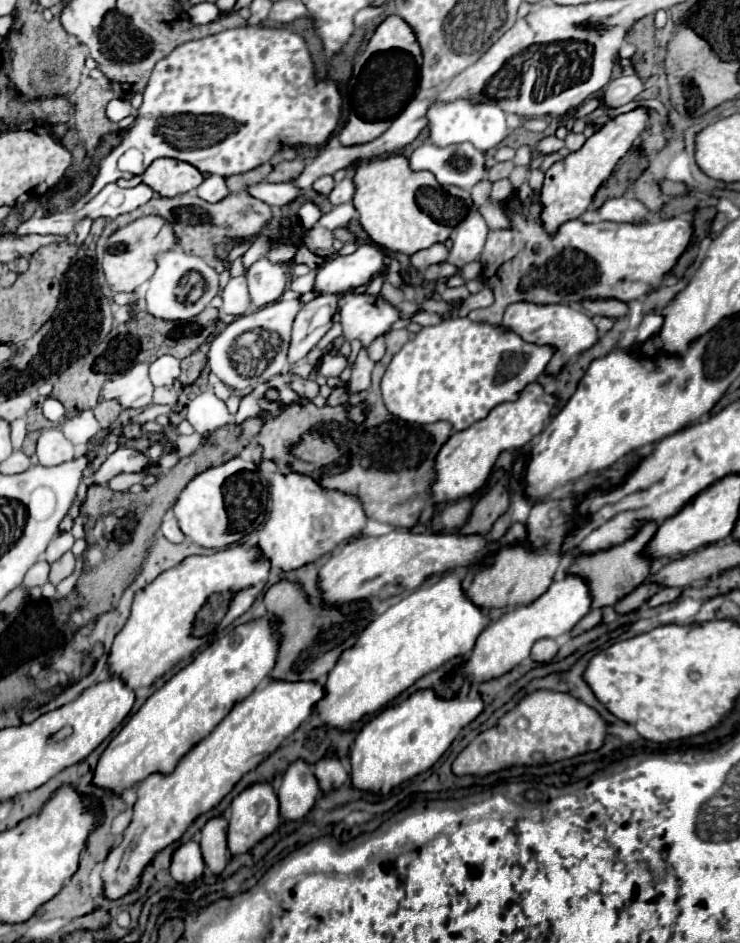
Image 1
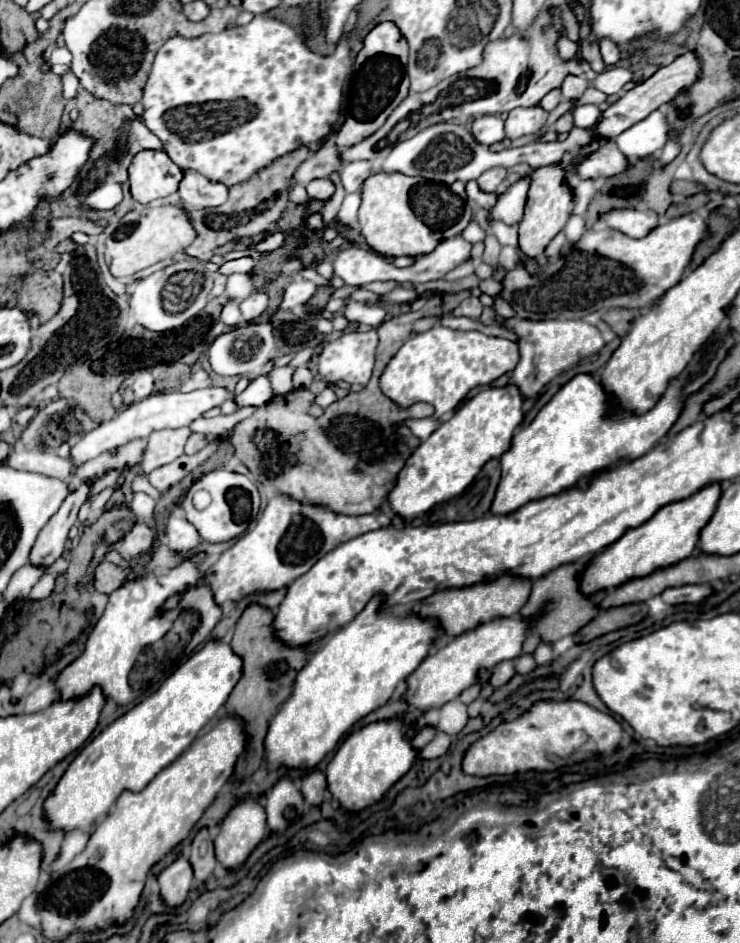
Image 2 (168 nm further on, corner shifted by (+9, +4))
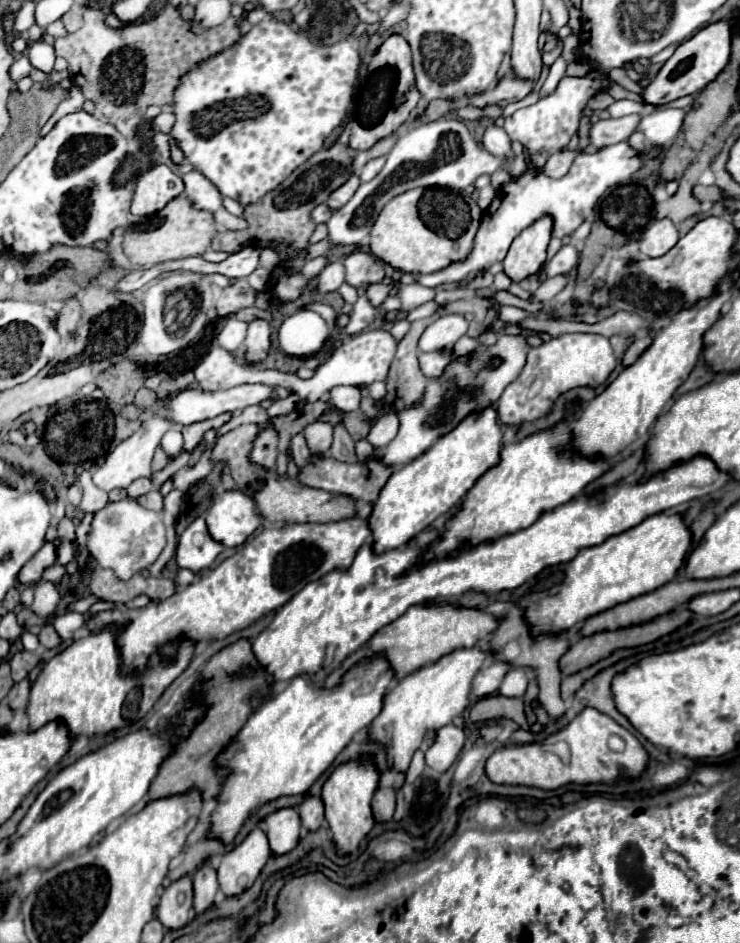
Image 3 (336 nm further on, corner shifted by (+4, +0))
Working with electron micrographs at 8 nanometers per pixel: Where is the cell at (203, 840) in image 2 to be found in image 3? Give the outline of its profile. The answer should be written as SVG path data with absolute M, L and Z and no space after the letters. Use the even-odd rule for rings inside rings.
M205 863L201 871L203 871L201 877L193 877L193 909L197 915L205 913L211 907L213 897L219 889L217 873L209 867L209 863Z

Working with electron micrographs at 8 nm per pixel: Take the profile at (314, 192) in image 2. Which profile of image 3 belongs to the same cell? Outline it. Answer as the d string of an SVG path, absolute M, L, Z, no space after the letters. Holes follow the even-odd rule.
M353 175L345 185L341 185L331 197L329 197L329 201L327 201L327 205L333 209L333 211L337 211L337 209L341 209L351 197L353 197L353 193L357 191L357 187L359 187L359 179Z

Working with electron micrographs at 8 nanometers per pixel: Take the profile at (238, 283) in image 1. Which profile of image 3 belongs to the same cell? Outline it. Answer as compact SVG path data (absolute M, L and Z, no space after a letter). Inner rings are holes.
M229 319L223 327L223 331L219 333L217 343L227 351L237 351L245 341L245 333L247 333L247 323L243 323L239 319Z

